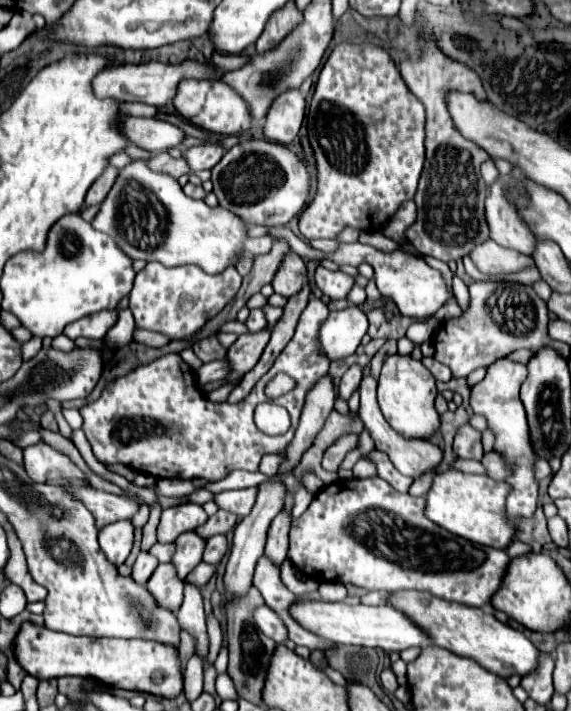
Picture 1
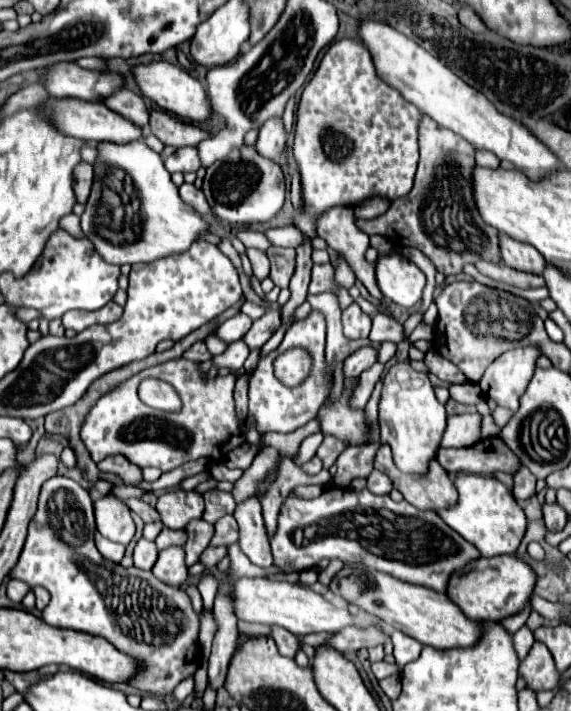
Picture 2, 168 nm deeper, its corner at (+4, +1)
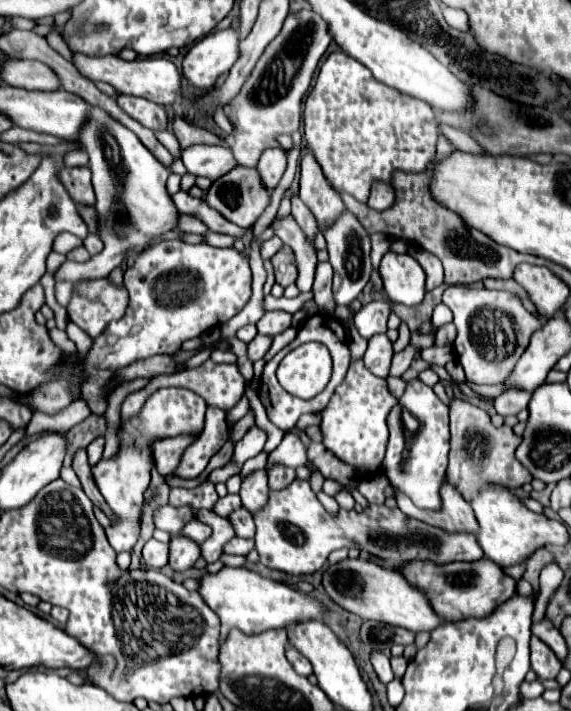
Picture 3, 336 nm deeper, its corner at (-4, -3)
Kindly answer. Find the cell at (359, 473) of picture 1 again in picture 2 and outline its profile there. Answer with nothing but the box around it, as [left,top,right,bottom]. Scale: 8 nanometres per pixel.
[373,444,457,510]

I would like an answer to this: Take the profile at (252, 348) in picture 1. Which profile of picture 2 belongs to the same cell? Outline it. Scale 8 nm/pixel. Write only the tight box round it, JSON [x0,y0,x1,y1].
[243,310,281,350]

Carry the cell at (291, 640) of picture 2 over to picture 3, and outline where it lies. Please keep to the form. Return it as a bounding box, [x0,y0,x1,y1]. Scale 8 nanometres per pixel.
[287,648,313,676]

